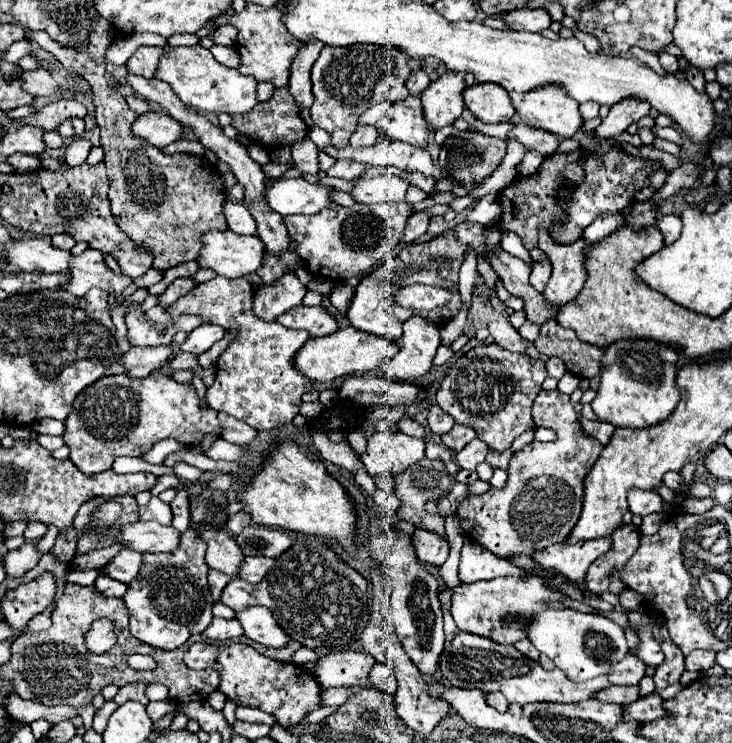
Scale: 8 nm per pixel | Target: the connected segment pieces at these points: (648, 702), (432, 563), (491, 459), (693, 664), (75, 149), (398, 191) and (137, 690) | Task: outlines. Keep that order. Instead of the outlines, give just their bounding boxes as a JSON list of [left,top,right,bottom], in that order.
[[623,693,665,723],[413,529,449,567],[485,449,513,469],[685,651,715,671],[65,143,91,167],[351,175,409,203],[113,683,149,705]]

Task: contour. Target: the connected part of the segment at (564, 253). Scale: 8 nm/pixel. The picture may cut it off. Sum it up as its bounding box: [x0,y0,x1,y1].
[539,231,589,307]

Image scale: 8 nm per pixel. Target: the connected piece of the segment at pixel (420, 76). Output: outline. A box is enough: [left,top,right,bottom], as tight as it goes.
[405,69,429,95]

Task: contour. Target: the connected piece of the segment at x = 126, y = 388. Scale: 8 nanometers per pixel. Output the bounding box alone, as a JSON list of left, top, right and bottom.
[63,371,219,475]

